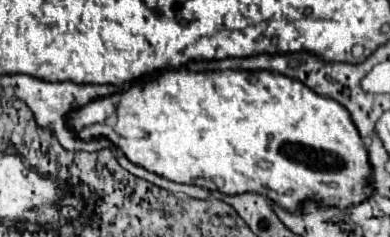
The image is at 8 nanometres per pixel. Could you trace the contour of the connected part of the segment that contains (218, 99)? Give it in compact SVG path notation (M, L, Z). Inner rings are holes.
M183 69L179 71L163 71L159 75L147 77L141 83L133 83L125 93L119 95L109 95L97 101L87 103L85 107L73 111L69 115L69 127L77 133L77 137L89 141L93 137L107 137L113 145L117 145L129 161L135 165L145 167L151 173L157 173L169 181L175 183L191 183L199 185L209 191L221 191L225 195L239 195L239 193L259 193L271 199L275 205L283 207L289 213L297 213L303 209L303 203L313 201L317 205L329 205L329 207L339 207L347 209L351 205L363 203L367 197L373 193L373 183L371 183L371 163L367 157L367 149L363 145L363 139L351 121L351 115L343 105L329 97L321 97L315 91L311 91L307 85L301 81L295 81L291 77L271 73L271 71L257 71L257 73L241 73L241 71L225 71L225 73L187 73Z

